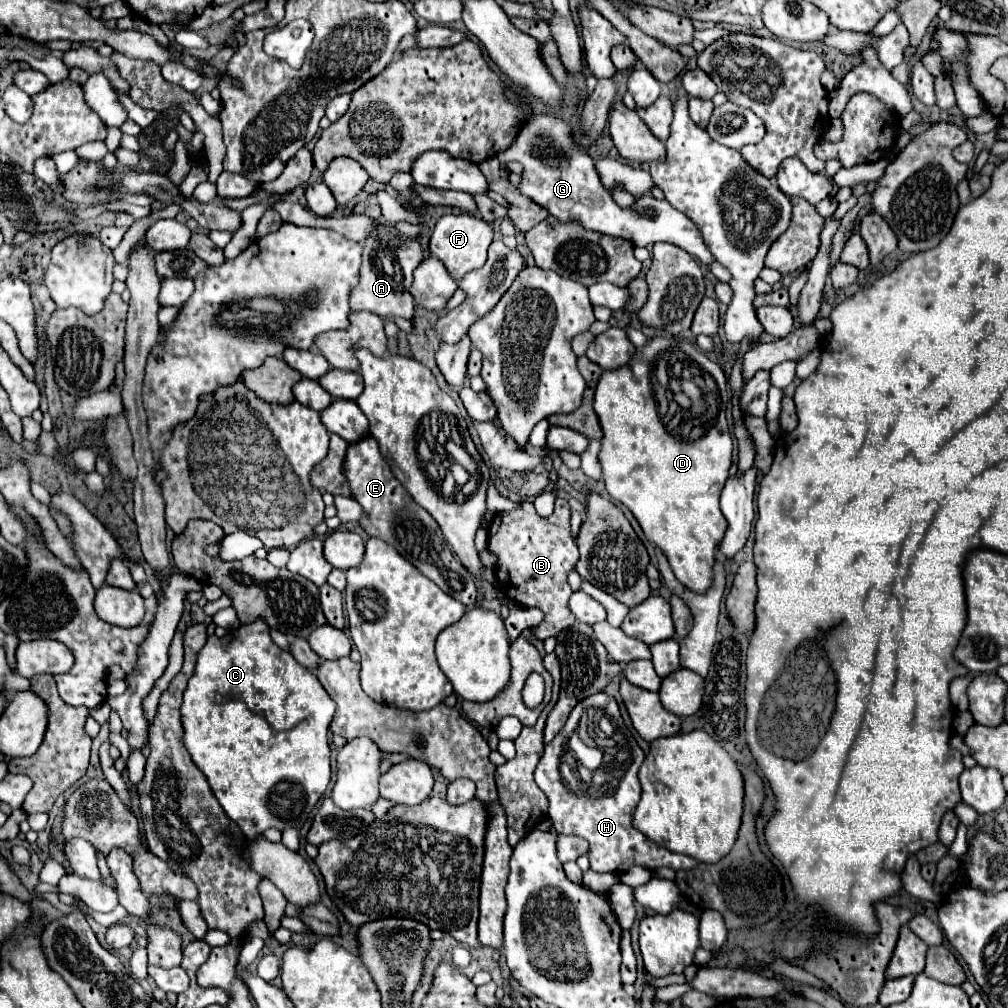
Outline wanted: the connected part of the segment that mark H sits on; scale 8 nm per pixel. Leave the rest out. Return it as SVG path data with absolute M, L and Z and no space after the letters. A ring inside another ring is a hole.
M604 691L596 693L596 695L590 695L586 699L582 699L570 713L566 725L562 727L562 731L554 737L548 745L545 745L544 755L541 756L540 761L534 771L534 780L536 784L548 797L550 801L550 809L548 809L548 817L552 819L554 823L554 829L556 833L564 833L564 835L578 835L578 837L584 837L588 843L590 843L590 853L588 853L588 859L590 859L590 869L594 871L610 871L610 873L626 873L628 867L634 867L634 865L640 865L644 869L658 869L658 867L670 867L674 871L680 871L680 869L694 869L698 865L696 859L688 857L688 855L680 855L680 853L672 853L660 845L656 845L654 841L646 839L638 829L632 827L632 815L634 815L634 809L640 801L640 781L638 781L638 769L642 765L642 759L644 759L644 753L640 747L636 747L636 755L632 757L632 763L624 776L620 779L620 787L616 789L616 795L608 795L604 799L580 799L580 795L576 795L562 779L560 775L561 757L564 753L564 744L570 733L578 727L578 721L582 717L582 713L590 707L596 707L596 709L604 709L604 713L608 717L612 717L618 727L626 727L620 715L620 709L618 709L618 701L612 697L612 695L606 695Z

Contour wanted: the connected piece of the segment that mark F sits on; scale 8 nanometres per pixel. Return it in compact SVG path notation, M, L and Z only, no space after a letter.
M470 213L444 215L444 217L438 219L438 223L432 231L430 253L436 255L444 263L444 267L448 269L448 273L454 281L460 281L468 271L478 269L486 263L486 251L492 243L492 237L494 237L492 225L486 223L478 215L470 215Z

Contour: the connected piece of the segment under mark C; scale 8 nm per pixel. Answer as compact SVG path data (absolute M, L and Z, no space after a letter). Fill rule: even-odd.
M258 619L250 625L240 625L236 631L226 633L224 637L216 637L210 635L206 645L202 647L200 655L198 655L198 663L196 669L192 673L192 677L188 679L188 685L184 689L182 695L182 705L180 705L180 719L182 719L182 729L184 729L184 747L190 755L190 759L196 763L196 767L204 773L204 777L208 779L208 785L212 787L212 793L216 795L218 803L224 807L226 815L238 823L238 827L242 829L242 833L248 839L256 839L260 837L266 829L274 827L280 833L294 827L300 829L304 825L304 821L308 819L308 815L312 813L314 805L318 803L318 799L322 797L322 793L328 787L330 781L330 749L328 749L328 725L332 721L334 715L334 701L330 699L330 695L324 691L322 683L316 679L316 675L312 671L308 671L306 667L300 667L292 655L288 651L280 651L272 639L270 639L270 627Z

